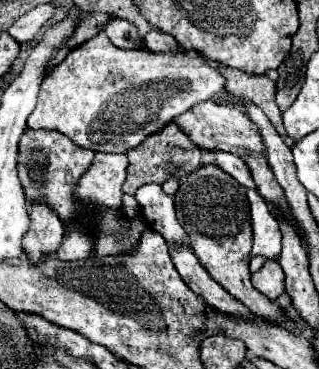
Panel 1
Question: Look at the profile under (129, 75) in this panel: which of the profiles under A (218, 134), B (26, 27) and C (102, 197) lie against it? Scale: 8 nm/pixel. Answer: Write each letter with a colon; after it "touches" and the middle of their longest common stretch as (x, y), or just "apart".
A: touches (190, 107)
B: apart
C: touches (109, 152)

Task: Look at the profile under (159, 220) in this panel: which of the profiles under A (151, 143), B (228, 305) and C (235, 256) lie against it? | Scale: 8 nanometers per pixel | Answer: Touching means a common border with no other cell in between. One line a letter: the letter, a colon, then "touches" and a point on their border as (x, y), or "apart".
A: touches (146, 184)
B: touches (180, 246)
C: touches (180, 224)

